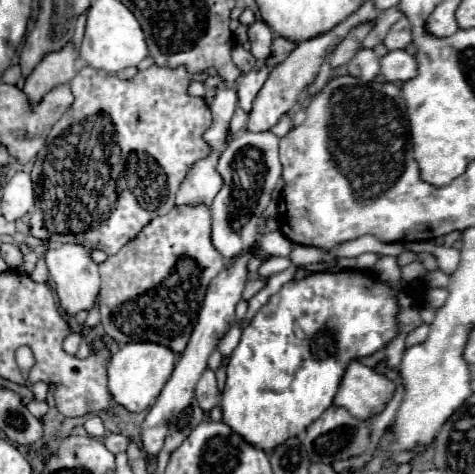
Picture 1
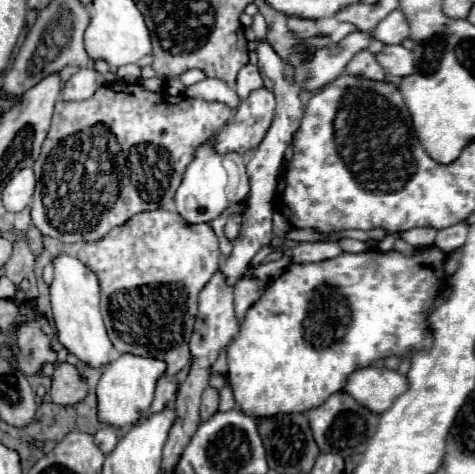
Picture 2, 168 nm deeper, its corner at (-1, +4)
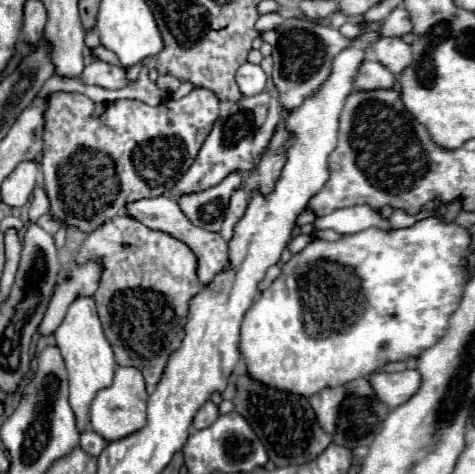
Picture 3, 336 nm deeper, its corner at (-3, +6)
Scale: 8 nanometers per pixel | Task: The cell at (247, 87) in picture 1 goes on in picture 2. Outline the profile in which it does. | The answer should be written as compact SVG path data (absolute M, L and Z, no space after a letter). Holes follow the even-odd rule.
M247 63L247 65L237 73L235 93L239 95L239 99L245 99L251 91L261 89L261 87L263 87L263 79L261 79L261 73L259 73L257 65Z

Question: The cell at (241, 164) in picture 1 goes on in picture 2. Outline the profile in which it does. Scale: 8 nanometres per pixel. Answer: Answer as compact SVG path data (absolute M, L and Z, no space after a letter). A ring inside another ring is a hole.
M233 213L227 217L227 223L225 223L225 235L227 239L235 239L239 235L239 229L241 229L241 215L239 213Z

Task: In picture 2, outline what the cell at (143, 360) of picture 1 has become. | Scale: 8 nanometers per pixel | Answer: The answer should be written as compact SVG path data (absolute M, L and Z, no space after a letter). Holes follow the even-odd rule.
M121 355L113 363L109 363L97 383L97 417L101 423L111 425L115 429L123 429L133 425L139 417L143 417L153 401L155 383L165 373L165 363L159 359L137 357L137 355Z

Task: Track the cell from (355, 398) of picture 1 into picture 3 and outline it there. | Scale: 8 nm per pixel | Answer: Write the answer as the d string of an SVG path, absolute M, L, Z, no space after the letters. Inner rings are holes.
M377 371L369 377L369 383L381 403L387 407L397 407L405 403L421 385L421 375L417 371L401 371L401 373L385 373Z

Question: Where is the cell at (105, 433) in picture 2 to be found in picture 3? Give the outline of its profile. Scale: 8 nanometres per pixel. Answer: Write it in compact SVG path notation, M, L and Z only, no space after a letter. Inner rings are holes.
M85 431L85 433L81 433L79 445L81 445L89 455L99 457L101 451L107 447L107 439L103 439L101 435L97 435L95 431Z

